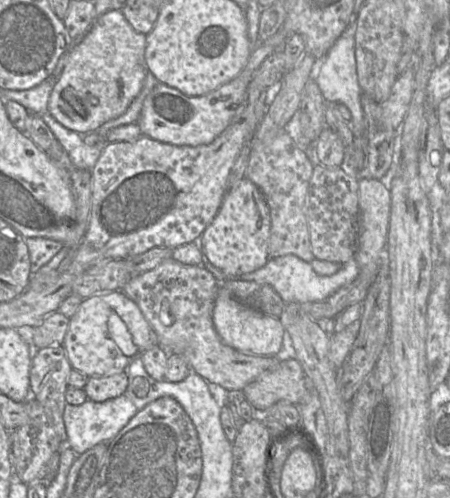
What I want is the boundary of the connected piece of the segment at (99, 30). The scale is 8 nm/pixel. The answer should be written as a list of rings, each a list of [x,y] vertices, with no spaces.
[[[111,10],[97,17],[88,31],[72,43],[66,53],[66,63],[61,69],[48,102],[48,113],[61,125],[88,134],[98,131],[105,122],[121,116],[142,90],[149,71],[145,61],[146,35],[136,32],[121,10]]]

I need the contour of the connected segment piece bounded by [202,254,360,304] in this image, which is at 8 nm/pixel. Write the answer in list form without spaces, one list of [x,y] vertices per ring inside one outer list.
[[[293,254],[270,258],[260,269],[240,275],[238,278],[227,278],[221,270],[213,266],[207,259],[204,259],[202,266],[210,271],[220,283],[226,279],[239,279],[268,284],[279,294],[285,304],[311,304],[316,301],[326,301],[340,287],[355,280],[360,272],[355,256],[350,258],[336,273],[330,276],[318,275],[309,262],[305,262]]]

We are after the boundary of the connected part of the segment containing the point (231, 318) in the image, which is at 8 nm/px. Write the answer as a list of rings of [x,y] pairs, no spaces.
[[[220,286],[215,300],[213,324],[219,337],[226,345],[244,354],[276,356],[279,359],[295,358],[284,356],[282,353],[282,344],[286,329],[279,318],[244,305],[232,297],[222,286]]]

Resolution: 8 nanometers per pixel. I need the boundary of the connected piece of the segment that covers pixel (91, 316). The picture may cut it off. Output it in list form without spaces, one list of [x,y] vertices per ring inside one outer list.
[[[123,291],[99,292],[83,299],[77,312],[70,318],[68,331],[62,344],[73,369],[89,377],[104,376],[125,371],[134,360],[158,344],[158,338],[139,306]]]

